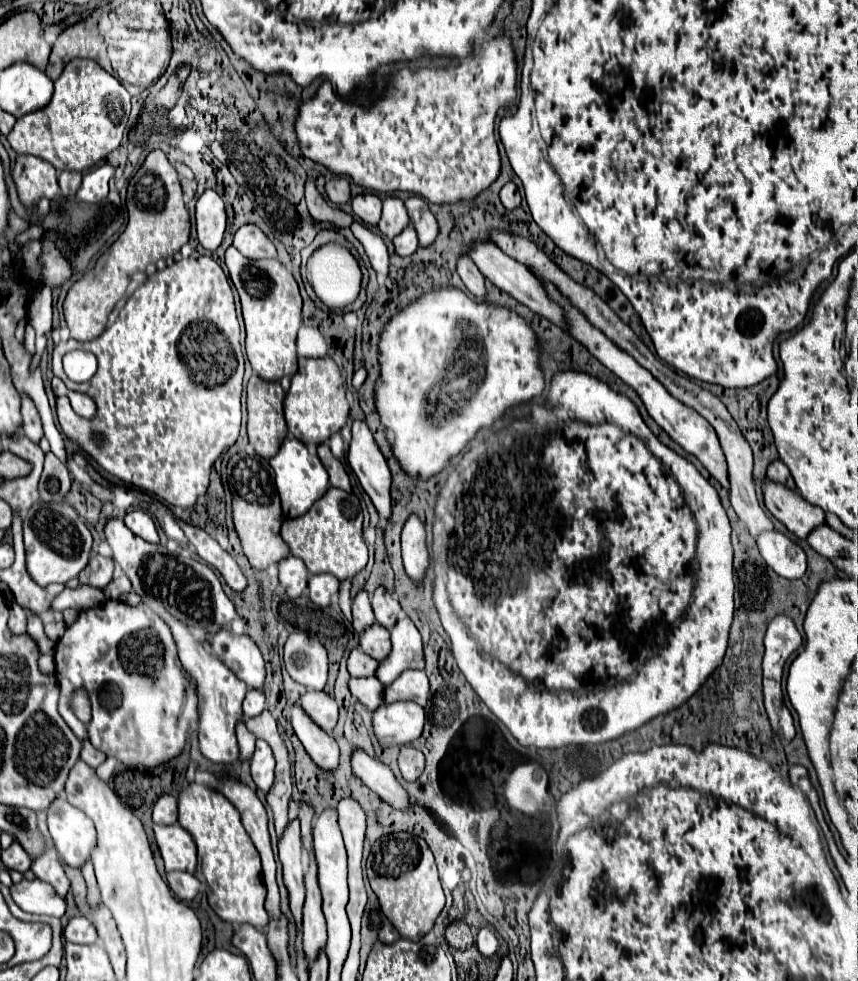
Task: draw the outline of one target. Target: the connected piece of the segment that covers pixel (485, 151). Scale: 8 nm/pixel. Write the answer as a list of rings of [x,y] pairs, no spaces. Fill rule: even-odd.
[[[500,32],[496,38],[488,40],[486,46],[476,56],[468,58],[467,63],[456,63],[447,69],[422,68],[416,71],[404,67],[389,80],[382,97],[376,102],[372,102],[370,110],[366,106],[362,108],[358,102],[350,102],[346,98],[340,98],[338,94],[334,94],[331,83],[324,80],[312,98],[300,100],[300,104],[298,104],[298,118],[294,122],[294,130],[296,130],[300,150],[306,158],[310,158],[316,164],[322,164],[332,174],[350,176],[354,180],[354,184],[358,184],[362,188],[368,188],[368,190],[388,192],[388,194],[390,192],[410,192],[410,194],[418,194],[418,196],[430,200],[432,204],[440,204],[440,206],[442,204],[456,204],[456,202],[462,202],[462,200],[472,200],[482,190],[486,190],[500,174],[500,154],[498,154],[498,142],[496,142],[496,136],[494,136],[494,120],[496,120],[496,116],[502,108],[512,106],[514,100],[516,100],[516,66],[518,64],[516,64],[516,54],[514,54],[514,48],[512,48],[512,40],[510,40],[508,34]]]

